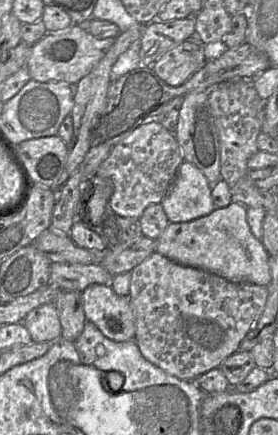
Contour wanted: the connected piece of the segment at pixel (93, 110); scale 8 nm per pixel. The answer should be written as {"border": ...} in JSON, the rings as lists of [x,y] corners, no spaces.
{"border":[[[138,25],[125,32],[121,32],[114,40],[113,45],[106,52],[99,63],[74,86],[74,107],[71,112],[73,120],[73,136],[68,144],[68,156],[66,167],[58,180],[58,189],[55,189],[56,194],[58,190],[66,183],[70,175],[78,168],[84,160],[84,157],[91,148],[90,145],[90,129],[95,117],[106,106],[107,91],[111,82],[110,73],[113,65],[118,57],[126,52],[133,42],[140,40],[142,37],[144,25]]]}

